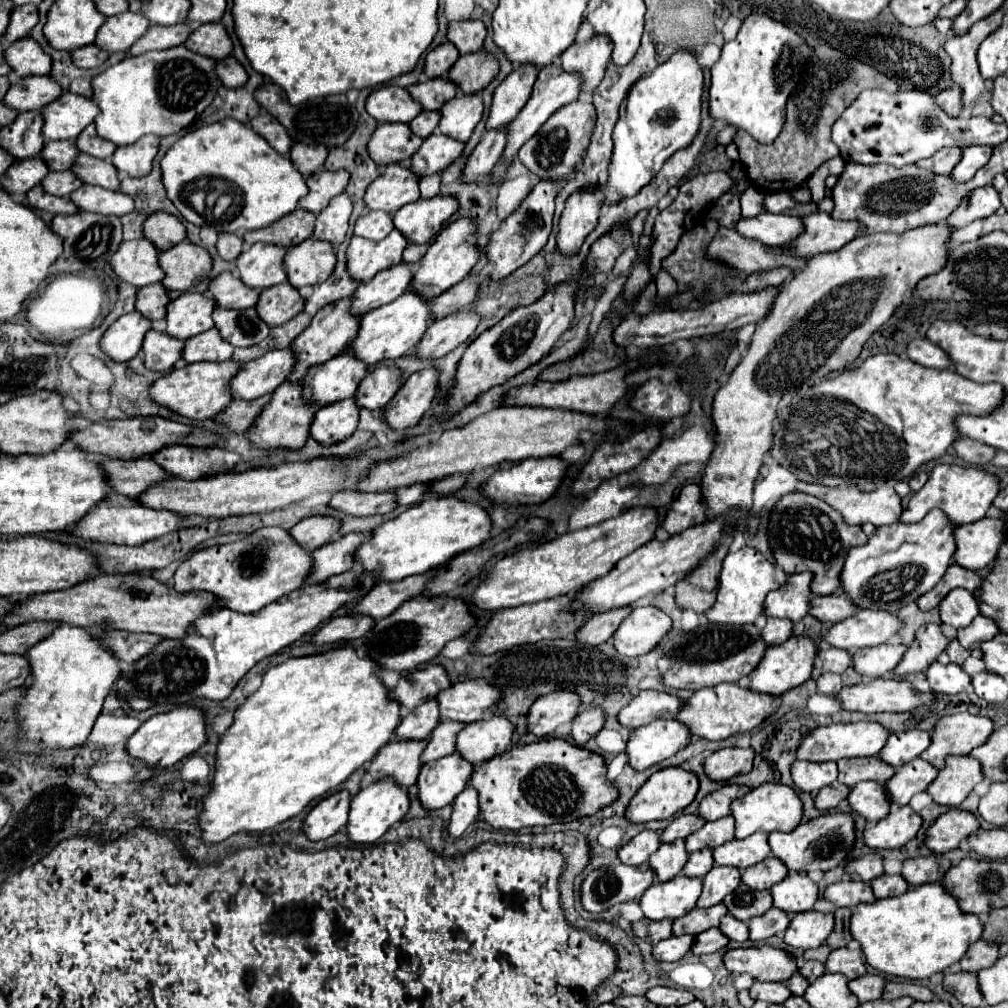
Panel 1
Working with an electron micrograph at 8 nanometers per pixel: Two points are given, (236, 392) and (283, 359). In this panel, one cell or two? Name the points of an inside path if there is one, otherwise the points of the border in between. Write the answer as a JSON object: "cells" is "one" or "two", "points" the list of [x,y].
{"cells":"one","points":[[272,361]]}

